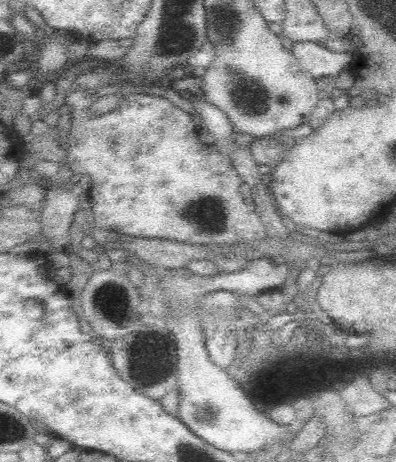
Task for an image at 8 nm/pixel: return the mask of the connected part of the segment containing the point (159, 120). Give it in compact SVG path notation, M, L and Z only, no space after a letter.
M75 85L74 91L65 97L72 117L66 162L77 176L88 173L92 177L92 189L88 190L92 195L89 226L136 237L190 243L206 249L230 247L234 243L252 245L267 238L260 214L240 191L243 180L234 169L231 158L222 155L214 143L200 142L200 128L194 116L164 96L146 93L128 94L114 111L90 115L89 105L95 99L85 87Z

